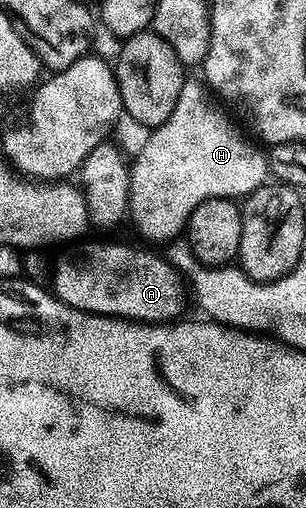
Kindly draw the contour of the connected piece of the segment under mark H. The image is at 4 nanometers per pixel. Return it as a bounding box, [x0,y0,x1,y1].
[129,80,269,243]

